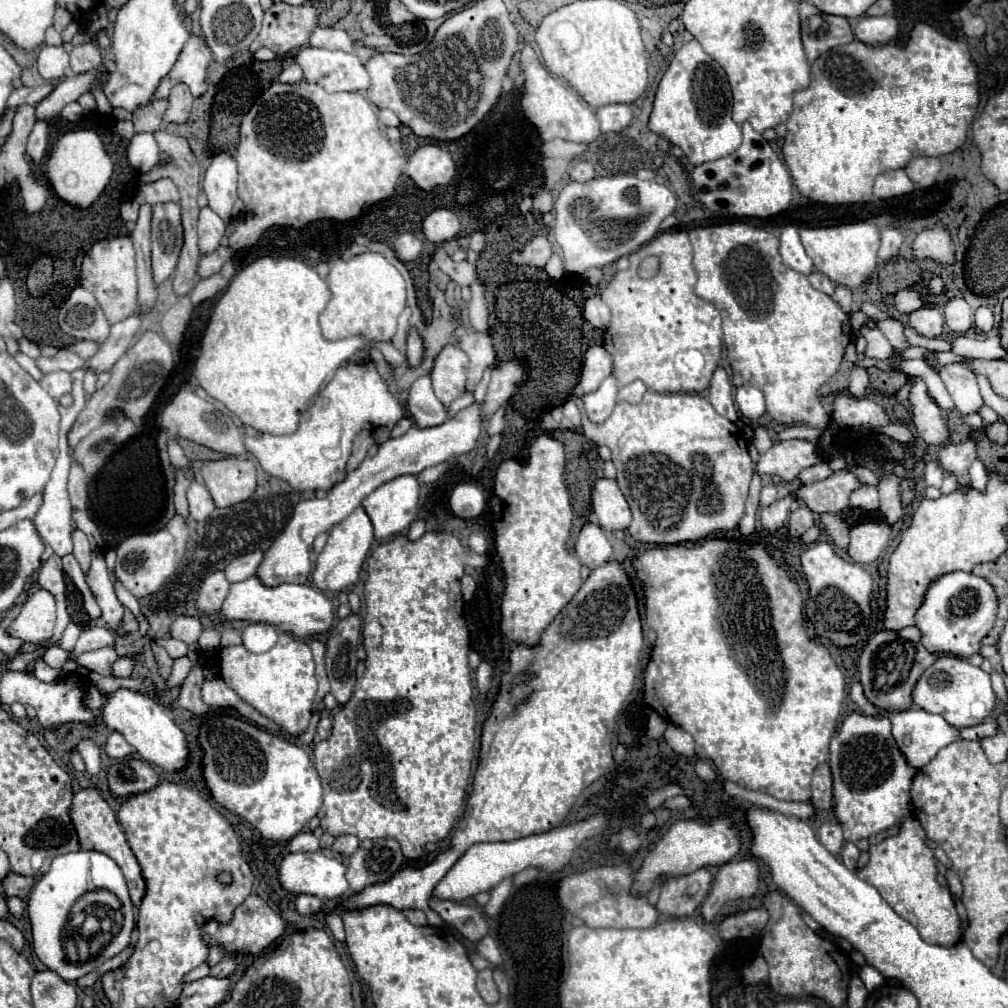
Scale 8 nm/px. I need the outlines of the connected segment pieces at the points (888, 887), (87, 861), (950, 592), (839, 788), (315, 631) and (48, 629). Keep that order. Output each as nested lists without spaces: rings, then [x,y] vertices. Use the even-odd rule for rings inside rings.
[[[914,815],[904,819],[898,835],[870,847],[870,861],[864,869],[858,871],[858,877],[876,887],[886,903],[920,931],[920,937],[926,943],[952,947],[962,937],[960,919],[954,909],[950,891],[944,889],[936,879],[936,857],[926,841],[926,831],[918,819]]]
[[[74,851],[74,853],[66,853],[60,855],[52,861],[50,871],[34,885],[30,899],[28,899],[28,917],[32,923],[32,937],[34,937],[34,951],[38,955],[38,959],[54,973],[58,973],[64,981],[76,981],[80,977],[84,977],[86,973],[98,969],[106,959],[118,955],[120,951],[124,951],[130,945],[130,933],[134,929],[134,905],[130,901],[128,895],[128,887],[124,881],[124,875],[120,871],[120,867],[104,853],[100,851]],[[88,891],[108,891],[112,893],[118,903],[122,903],[122,915],[116,915],[116,921],[124,921],[126,923],[114,923],[114,933],[110,943],[96,955],[90,957],[88,953],[82,953],[80,939],[74,937],[74,933],[66,933],[66,925],[70,921],[70,909],[72,905]]]
[[[954,571],[936,577],[928,585],[924,593],[924,601],[918,607],[914,619],[916,619],[916,627],[922,633],[920,641],[928,653],[966,659],[980,651],[982,639],[994,627],[996,611],[998,611],[996,593],[986,579],[974,573]]]
[[[850,713],[840,731],[830,739],[830,769],[832,769],[832,793],[834,793],[834,815],[844,829],[844,839],[858,843],[860,839],[868,839],[880,831],[894,827],[898,821],[912,813],[912,797],[910,785],[918,773],[918,769],[910,767],[902,751],[898,749],[892,737],[892,723],[886,715],[866,715],[866,713]]]
[[[252,575],[244,581],[230,585],[230,593],[224,599],[218,615],[224,619],[270,623],[270,625],[282,627],[282,631],[288,631],[296,637],[312,639],[330,629],[332,619],[334,619],[334,609],[332,609],[332,603],[326,599],[326,595],[312,585],[280,583],[276,587],[268,587],[262,583],[262,579],[258,575]]]
[[[38,589],[30,595],[16,621],[12,623],[12,635],[20,635],[20,639],[28,643],[46,645],[56,623],[56,599],[50,591]]]

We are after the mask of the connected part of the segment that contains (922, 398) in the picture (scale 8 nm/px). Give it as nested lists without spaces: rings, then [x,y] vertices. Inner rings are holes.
[[[908,377],[912,381],[908,401],[912,405],[912,421],[918,435],[930,445],[942,445],[950,437],[950,425],[944,423],[940,407],[928,395],[928,387],[920,377]]]

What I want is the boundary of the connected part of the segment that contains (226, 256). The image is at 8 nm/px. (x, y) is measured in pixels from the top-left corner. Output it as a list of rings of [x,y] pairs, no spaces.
[[[218,247],[214,253],[206,253],[200,257],[200,263],[198,263],[198,275],[200,277],[210,277],[214,273],[220,271],[220,267],[230,261],[234,255],[234,251],[230,247]]]

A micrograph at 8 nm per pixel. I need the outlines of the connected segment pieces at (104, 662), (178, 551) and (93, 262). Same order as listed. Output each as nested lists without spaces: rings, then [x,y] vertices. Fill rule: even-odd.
[[[104,647],[104,649],[82,653],[80,659],[78,659],[78,665],[88,669],[88,671],[96,671],[100,675],[112,675],[112,663],[116,659],[118,659],[116,649],[114,647]]]
[[[176,513],[166,523],[166,527],[162,527],[154,533],[126,537],[116,547],[116,553],[118,553],[116,575],[134,597],[144,597],[144,595],[156,593],[166,583],[166,579],[176,571],[178,563],[182,561],[182,557],[186,553],[186,543],[188,543],[188,521]]]
[[[114,237],[94,243],[82,261],[82,287],[88,287],[100,307],[104,309],[110,323],[118,323],[136,311],[138,307],[138,287],[136,287],[136,259],[134,245],[130,237]]]

